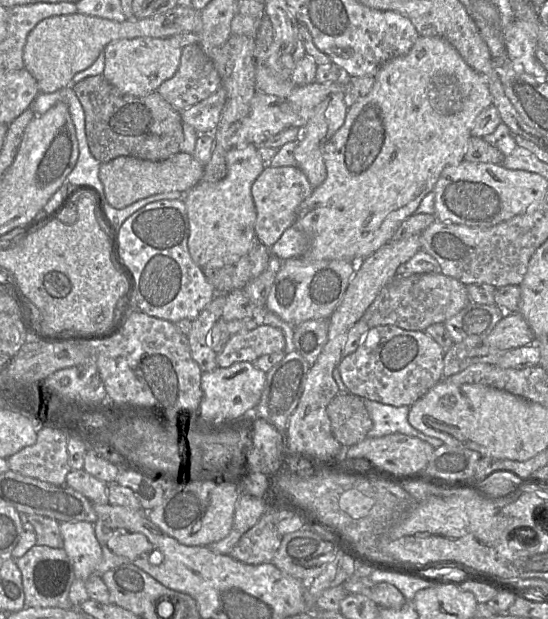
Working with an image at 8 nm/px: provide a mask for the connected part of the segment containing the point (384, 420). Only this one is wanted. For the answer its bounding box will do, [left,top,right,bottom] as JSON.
[363,398,445,449]

